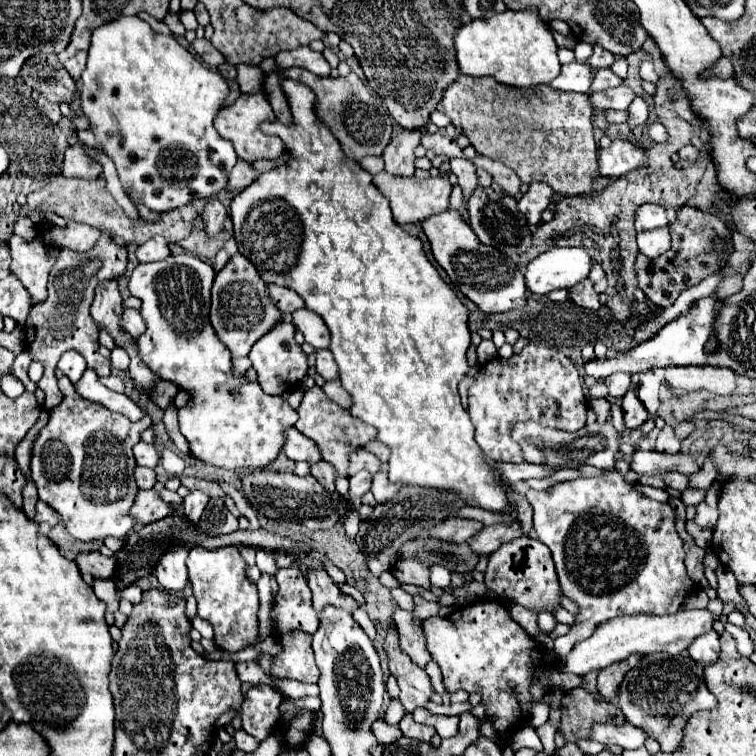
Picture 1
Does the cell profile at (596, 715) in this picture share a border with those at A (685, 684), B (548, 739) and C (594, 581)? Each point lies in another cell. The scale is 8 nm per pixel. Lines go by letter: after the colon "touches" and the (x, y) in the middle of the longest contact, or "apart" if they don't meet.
A: touches (620, 711)
B: touches (559, 719)
C: apart

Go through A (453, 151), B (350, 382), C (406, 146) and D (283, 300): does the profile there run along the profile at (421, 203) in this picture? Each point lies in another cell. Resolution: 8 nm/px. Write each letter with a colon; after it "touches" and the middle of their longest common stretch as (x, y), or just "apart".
A: apart
B: touches (388, 201)
C: touches (396, 175)
D: apart

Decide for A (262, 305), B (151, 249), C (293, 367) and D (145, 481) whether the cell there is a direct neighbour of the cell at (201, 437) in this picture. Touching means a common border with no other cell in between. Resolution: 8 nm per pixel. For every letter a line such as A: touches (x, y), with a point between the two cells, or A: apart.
A: touches (212, 324)
B: touches (155, 261)
C: touches (265, 391)
D: apart

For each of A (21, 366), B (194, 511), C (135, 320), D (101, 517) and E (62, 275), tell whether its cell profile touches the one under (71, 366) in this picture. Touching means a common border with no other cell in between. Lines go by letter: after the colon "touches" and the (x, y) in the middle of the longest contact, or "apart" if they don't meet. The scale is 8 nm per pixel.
A: apart
B: apart
C: apart
D: touches (70, 380)
E: touches (76, 351)

